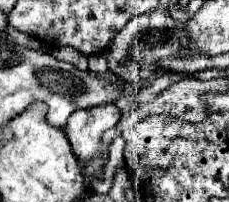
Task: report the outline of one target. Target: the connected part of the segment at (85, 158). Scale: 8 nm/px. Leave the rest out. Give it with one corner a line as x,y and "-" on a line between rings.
114,104
96,106
94,110
76,110
64,130
76,158
88,164
92,158
98,158
102,152
106,152
102,146
102,134
108,128
114,128
118,120
120,114

